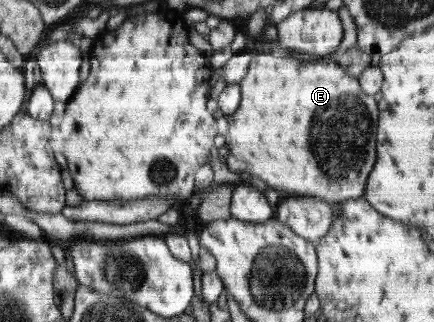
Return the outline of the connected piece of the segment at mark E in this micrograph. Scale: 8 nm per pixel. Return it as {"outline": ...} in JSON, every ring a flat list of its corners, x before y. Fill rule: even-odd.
{"outline":[[254,52,247,70,239,82,241,101,236,109,236,112,227,115,226,129,228,134,228,141,230,151,234,154,234,158,238,162,244,164,244,170,262,178,268,186,274,186,278,190,282,190,280,194,287,195,287,197,314,197,328,204,344,203,350,198,361,198,364,195,364,188,367,188,366,180,369,179,368,174,377,160,377,136,376,124,378,124,378,104,372,98,372,95,365,93,362,86,359,84,359,79,353,77,348,73,338,62,336,62,330,55,324,57,313,58,313,60,300,60,291,56,284,56,280,54]]}

